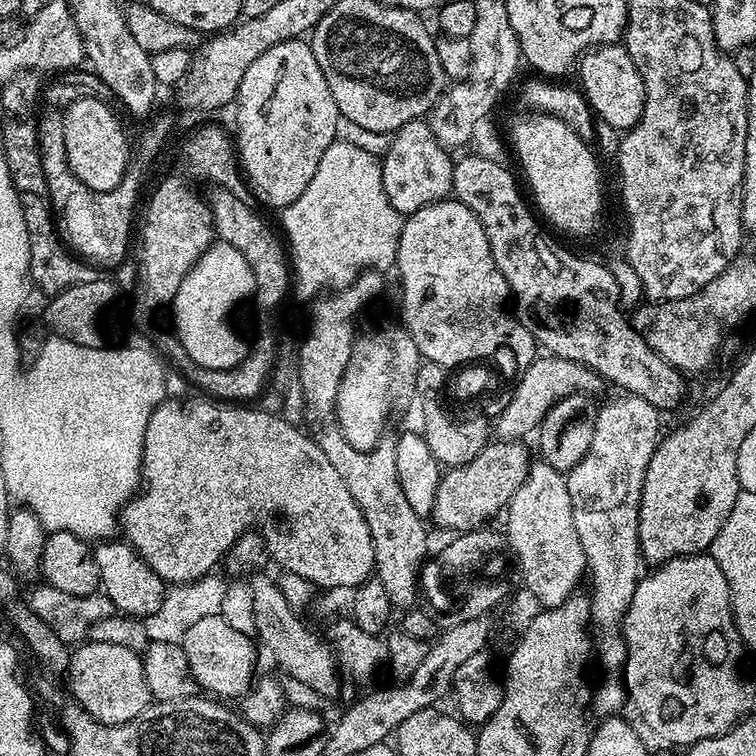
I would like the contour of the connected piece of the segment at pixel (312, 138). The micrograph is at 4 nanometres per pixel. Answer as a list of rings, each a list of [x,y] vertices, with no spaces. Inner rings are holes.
[[[303,39],[287,40],[258,54],[242,78],[234,101],[235,108],[234,139],[247,187],[250,192],[252,188],[253,194],[268,208],[283,210],[290,207],[302,195],[302,190],[310,186],[310,178],[314,178],[322,154],[326,154],[328,147],[336,141],[335,131],[341,116],[334,94],[330,94],[330,86],[326,86],[326,78],[318,66],[318,58],[314,58],[311,43]]]

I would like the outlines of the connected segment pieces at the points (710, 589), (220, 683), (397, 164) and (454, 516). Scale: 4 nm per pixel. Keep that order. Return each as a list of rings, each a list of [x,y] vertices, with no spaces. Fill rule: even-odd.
[[[697,554],[689,556],[679,556],[675,560],[666,561],[659,565],[652,573],[645,575],[640,581],[640,585],[634,590],[634,598],[630,598],[630,606],[624,615],[624,641],[628,657],[624,663],[622,679],[626,689],[627,699],[630,704],[640,711],[640,716],[644,719],[644,724],[656,736],[661,736],[668,744],[684,744],[690,746],[702,738],[714,738],[726,734],[739,724],[745,716],[753,711],[752,692],[748,689],[748,684],[744,681],[744,676],[740,673],[740,652],[742,653],[742,641],[736,629],[736,619],[732,617],[732,599],[726,578],[718,566],[718,562],[713,560],[711,555]]]
[[[219,614],[199,619],[186,631],[182,647],[190,674],[205,693],[216,698],[228,698],[224,696],[243,698],[248,695],[257,675],[255,672],[258,648],[251,635],[234,630],[233,626],[224,621]]]
[[[425,119],[404,123],[393,133],[389,150],[381,161],[383,189],[390,204],[402,216],[409,216],[434,201],[447,199],[454,185],[455,163],[450,156],[451,153],[437,142]]]
[[[493,439],[466,466],[447,469],[440,477],[438,498],[432,516],[440,528],[449,528],[452,534],[470,532],[485,527],[491,516],[501,515],[512,495],[526,482],[530,467],[527,443],[520,440]]]

